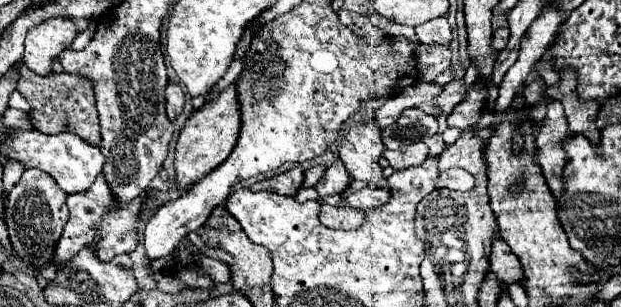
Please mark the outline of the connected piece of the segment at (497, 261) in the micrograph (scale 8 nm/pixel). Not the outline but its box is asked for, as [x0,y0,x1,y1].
[490,240,524,284]

